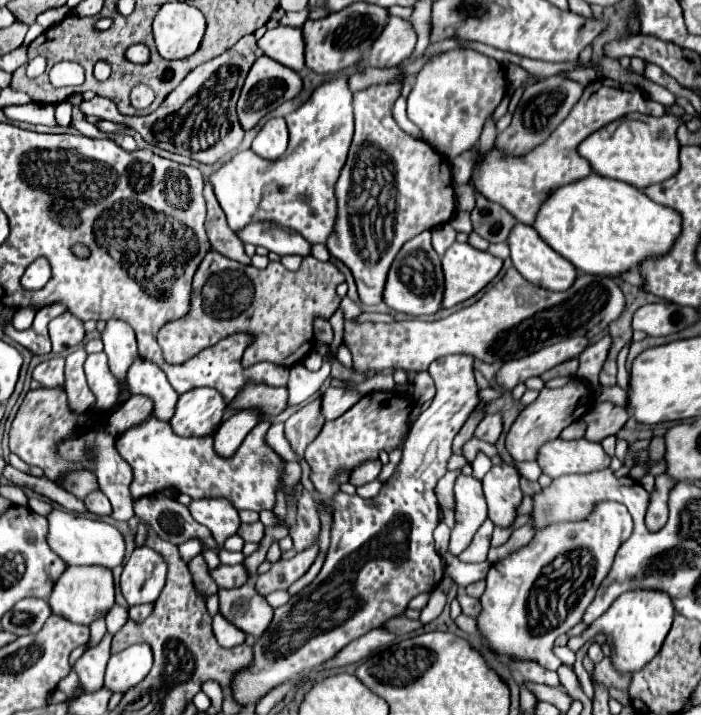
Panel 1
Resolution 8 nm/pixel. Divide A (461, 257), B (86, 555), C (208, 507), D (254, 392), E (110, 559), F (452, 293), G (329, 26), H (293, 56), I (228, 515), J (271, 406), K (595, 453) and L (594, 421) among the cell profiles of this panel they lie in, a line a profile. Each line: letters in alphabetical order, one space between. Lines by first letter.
A F
B E
C I
D J
G
H
K
L

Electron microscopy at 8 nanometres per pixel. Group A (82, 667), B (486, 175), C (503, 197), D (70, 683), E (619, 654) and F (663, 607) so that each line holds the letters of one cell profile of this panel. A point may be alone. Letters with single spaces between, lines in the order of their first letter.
A
B C
D
E F

